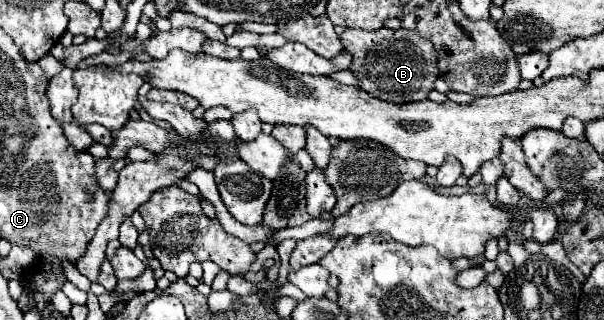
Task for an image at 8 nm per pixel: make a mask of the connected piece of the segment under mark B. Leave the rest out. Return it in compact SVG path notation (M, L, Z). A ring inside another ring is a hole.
M379 28L379 30L345 30L339 36L343 48L353 56L353 68L351 72L361 80L361 88L381 100L389 100L395 104L405 104L405 102L417 102L425 100L427 92L433 90L433 82L439 78L437 76L437 52L429 40L421 40L415 32L405 32L405 28L399 30L389 30L389 28Z

